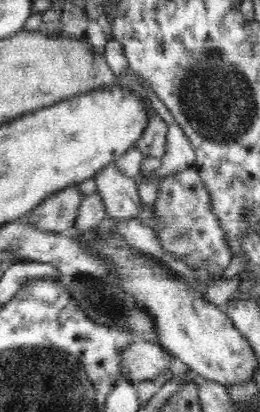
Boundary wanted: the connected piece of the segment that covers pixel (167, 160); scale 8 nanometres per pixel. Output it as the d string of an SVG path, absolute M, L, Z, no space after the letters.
M177 123L169 125L166 135L165 155L160 159L161 166L150 174L143 174L145 178L153 176L165 177L182 169L193 167L196 155L189 138Z

